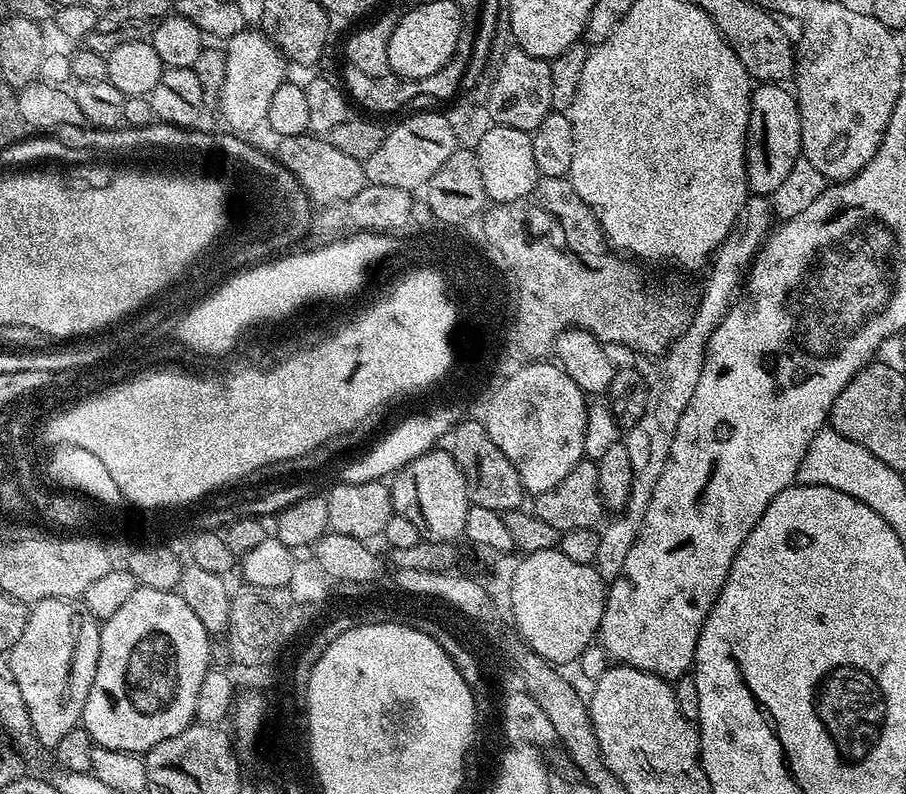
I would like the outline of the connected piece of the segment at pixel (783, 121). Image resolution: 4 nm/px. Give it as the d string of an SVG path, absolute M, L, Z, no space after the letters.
M760 82L750 98L750 122L744 151L748 190L754 196L771 197L792 176L796 163L801 163L800 111L796 97L780 82Z

